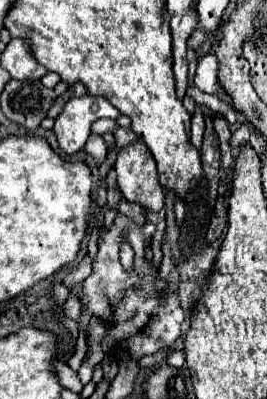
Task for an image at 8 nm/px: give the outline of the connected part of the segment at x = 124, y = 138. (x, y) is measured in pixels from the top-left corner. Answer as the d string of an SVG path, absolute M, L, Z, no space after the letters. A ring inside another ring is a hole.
M118 127L118 129L114 131L114 137L116 137L118 149L126 147L126 145L132 143L132 141L138 141L138 135L136 135L136 133L132 133L132 131L128 131L128 129L122 129L122 127Z

